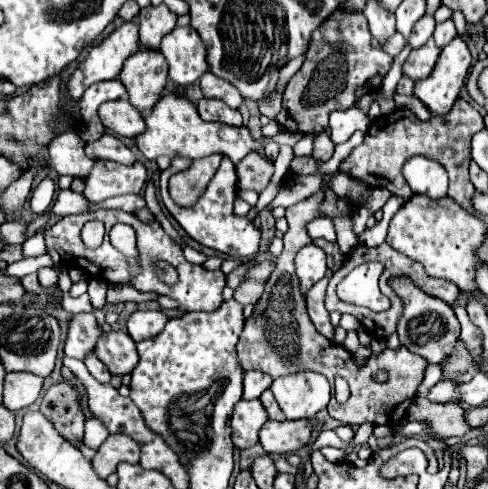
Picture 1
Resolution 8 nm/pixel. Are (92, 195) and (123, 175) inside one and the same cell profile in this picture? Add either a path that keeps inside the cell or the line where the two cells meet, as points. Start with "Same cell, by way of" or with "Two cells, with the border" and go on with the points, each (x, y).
Same cell, by way of (95, 180)

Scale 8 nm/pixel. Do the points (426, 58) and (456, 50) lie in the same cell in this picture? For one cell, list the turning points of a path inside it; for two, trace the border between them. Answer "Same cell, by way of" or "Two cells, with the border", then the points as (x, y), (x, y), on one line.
Two cells, with the border (416, 83), (430, 76), (440, 57), (441, 49)

